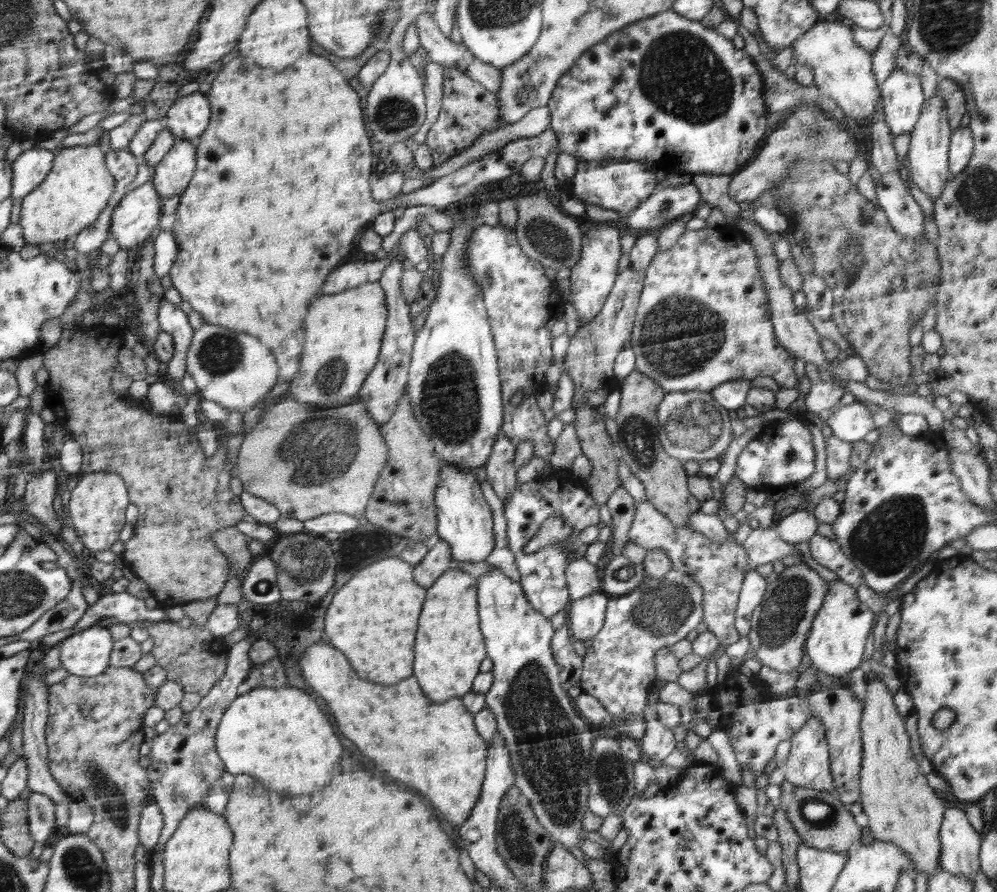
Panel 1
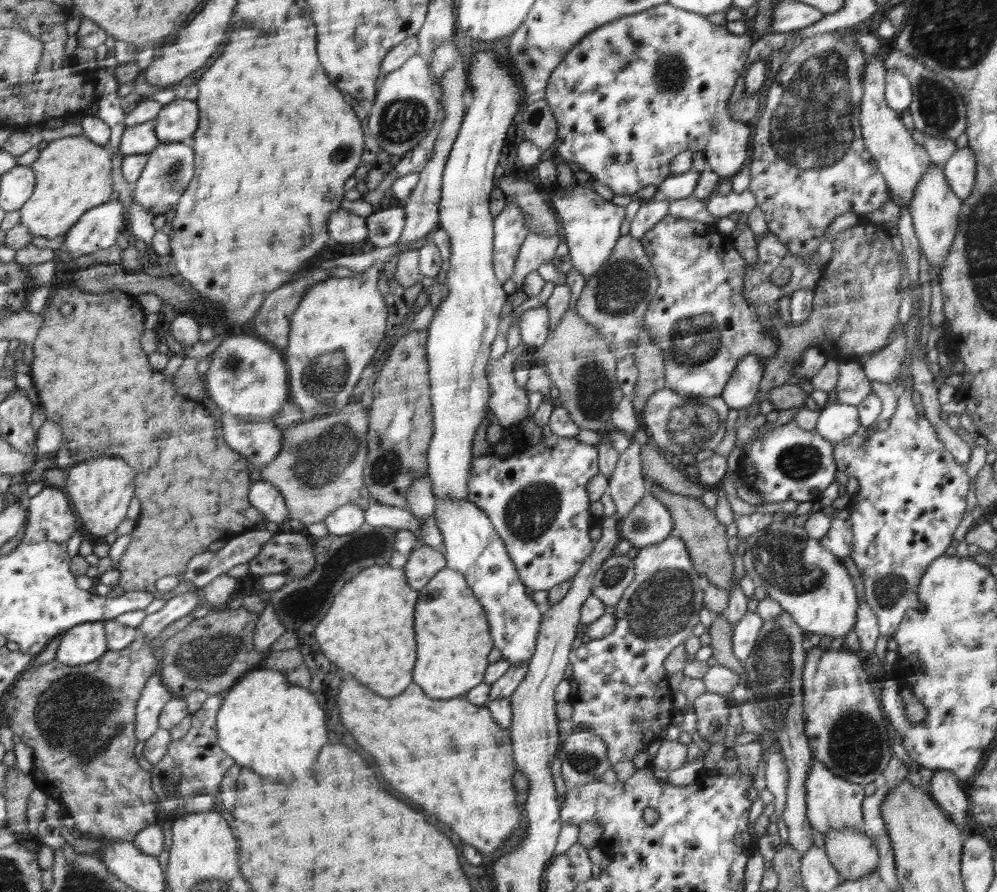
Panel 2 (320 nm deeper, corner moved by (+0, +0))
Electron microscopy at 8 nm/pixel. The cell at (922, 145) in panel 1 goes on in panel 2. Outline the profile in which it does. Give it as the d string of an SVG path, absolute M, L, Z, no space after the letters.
M931 161L931 167L925 173L925 176L919 182L913 202L909 204L910 217L912 217L912 225L914 233L918 237L920 250L928 262L930 269L938 271L938 275L944 263L944 259L948 257L952 240L958 229L958 218L961 211L963 201L957 196L957 193L950 188L943 172L942 165Z

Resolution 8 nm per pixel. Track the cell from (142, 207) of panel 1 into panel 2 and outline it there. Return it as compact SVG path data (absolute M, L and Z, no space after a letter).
M118 200L101 204L85 212L64 238L61 249L73 258L107 249L114 244L124 226L124 205Z

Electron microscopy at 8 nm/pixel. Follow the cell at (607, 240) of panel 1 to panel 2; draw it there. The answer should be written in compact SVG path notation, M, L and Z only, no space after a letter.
M576 186L572 190L558 188L552 195L548 194L550 205L561 223L561 236L566 242L569 249L570 262L572 267L576 269L585 280L590 280L594 273L597 273L608 262L610 256L613 255L614 248L617 247L620 238L620 224L624 220L624 206L616 206L616 204L604 204L602 196L592 192L592 186Z

